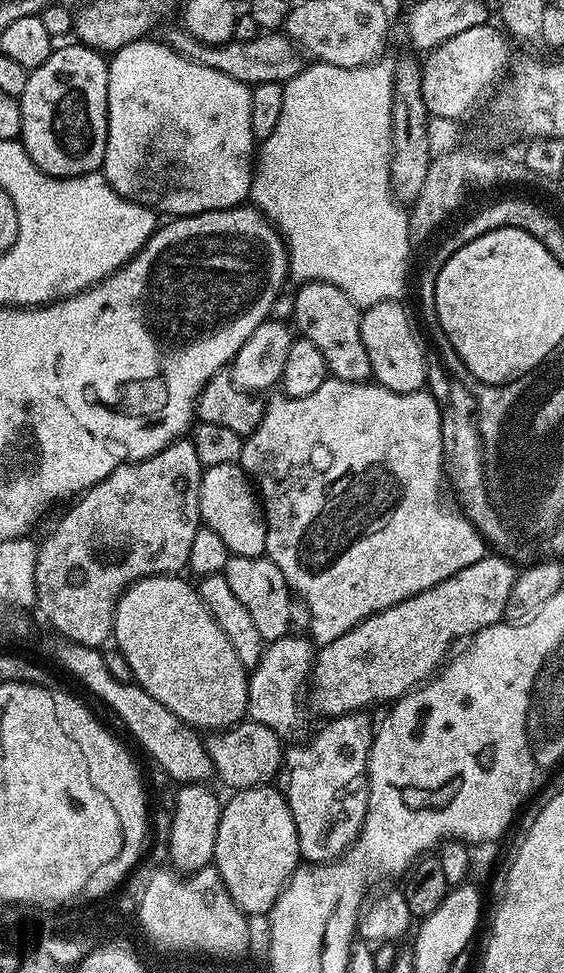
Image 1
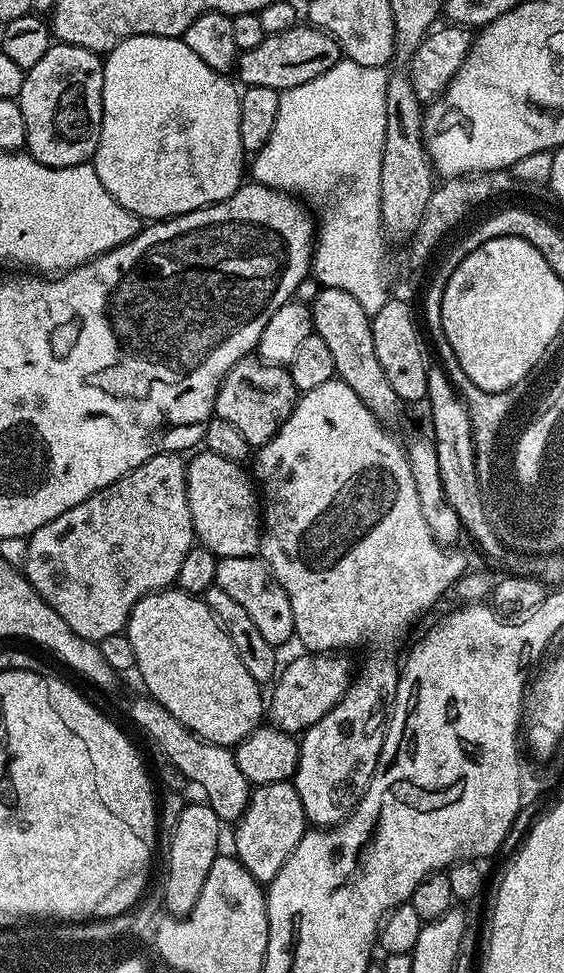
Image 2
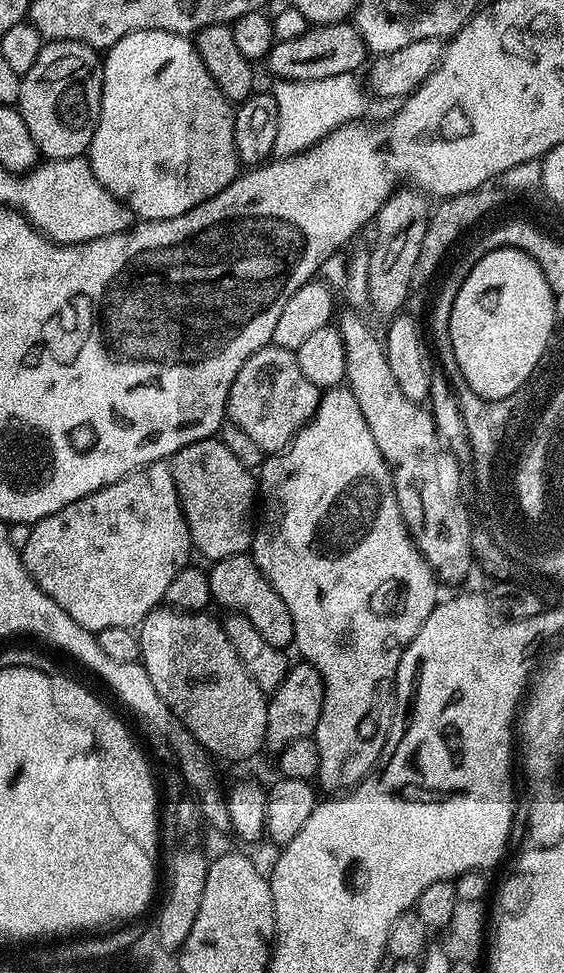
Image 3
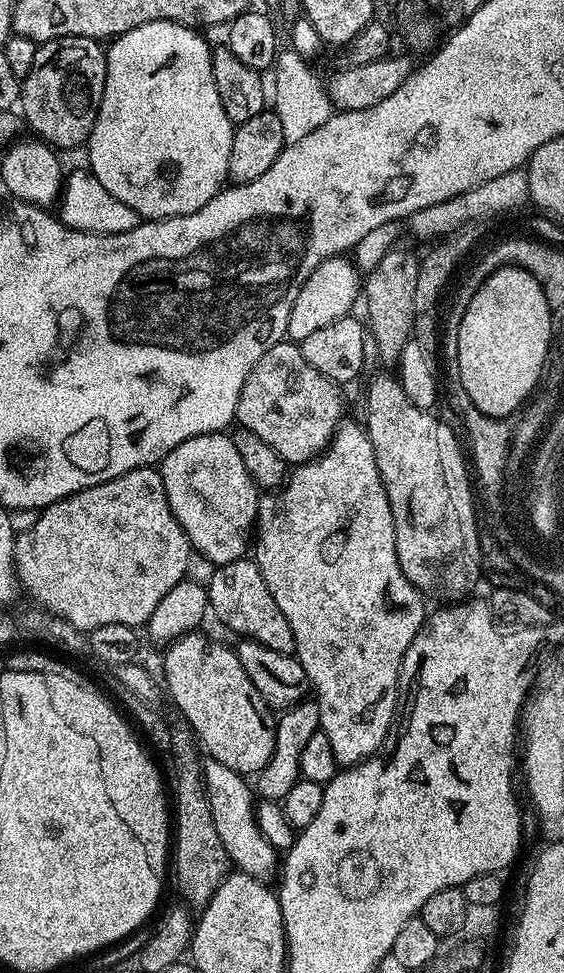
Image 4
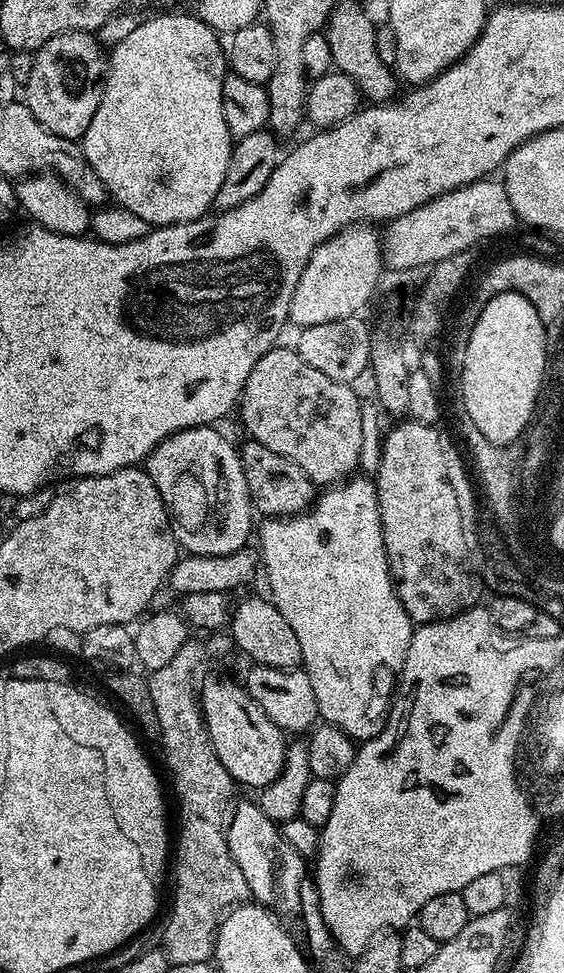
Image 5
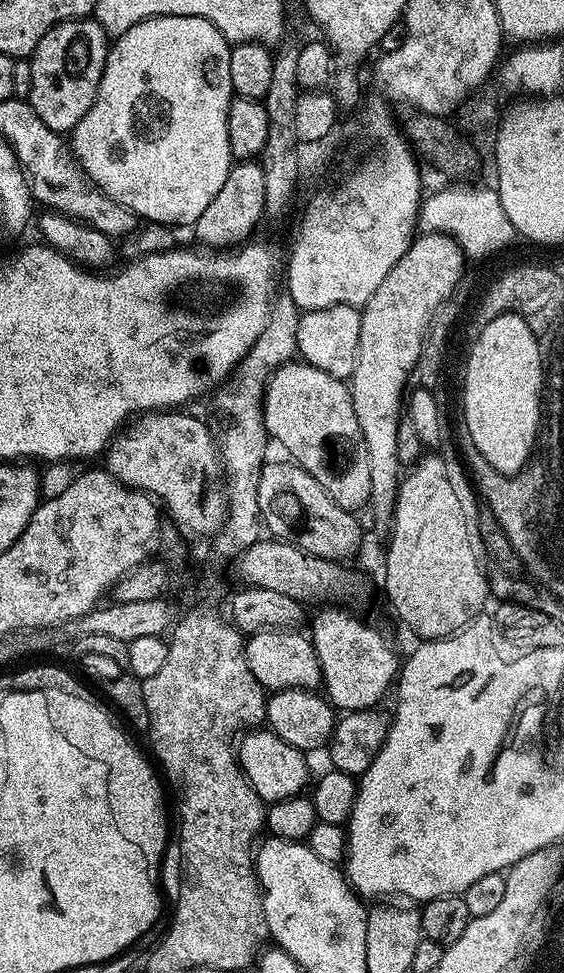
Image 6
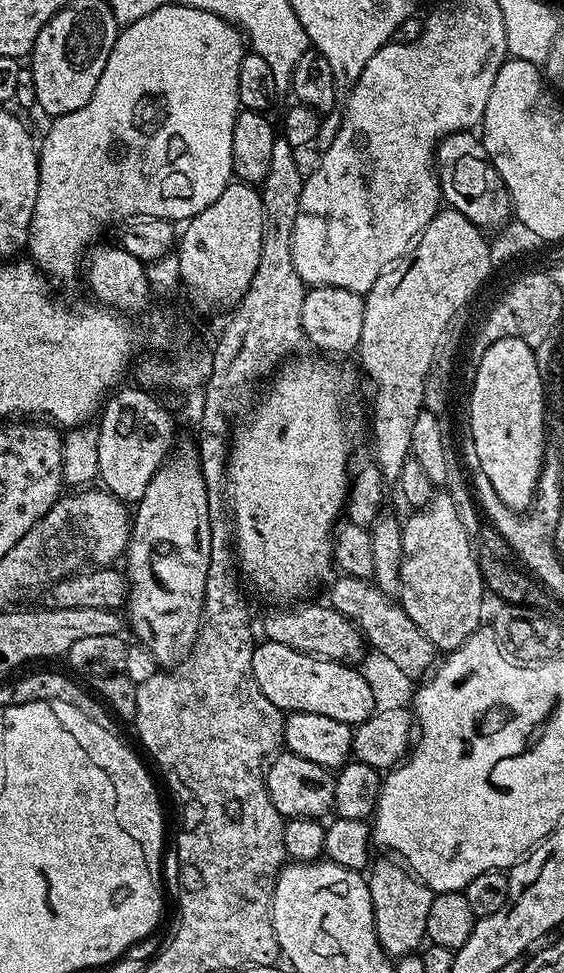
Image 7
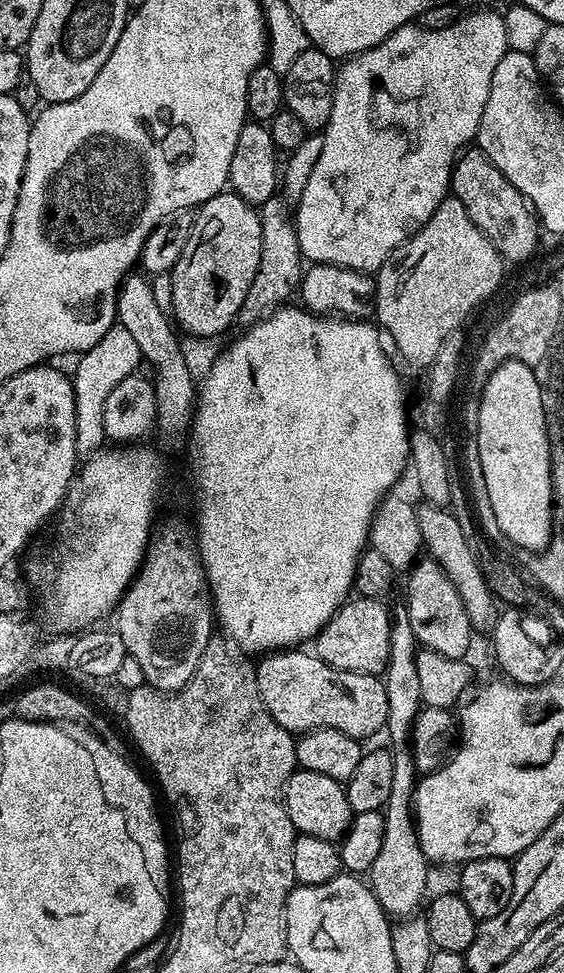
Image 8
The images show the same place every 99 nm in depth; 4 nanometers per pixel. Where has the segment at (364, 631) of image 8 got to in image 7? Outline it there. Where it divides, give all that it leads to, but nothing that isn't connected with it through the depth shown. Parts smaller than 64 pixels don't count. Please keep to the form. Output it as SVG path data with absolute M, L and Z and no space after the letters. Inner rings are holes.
M308 602L269 607L272 609L264 616L263 639L282 642L282 646L290 646L299 652L310 652L323 660L338 660L349 666L359 665L366 655L366 641L356 623L327 603L304 603Z

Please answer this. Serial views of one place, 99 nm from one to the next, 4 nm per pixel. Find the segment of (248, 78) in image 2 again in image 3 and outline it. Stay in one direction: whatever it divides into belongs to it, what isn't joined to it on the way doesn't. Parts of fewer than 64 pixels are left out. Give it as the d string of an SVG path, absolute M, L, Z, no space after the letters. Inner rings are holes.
M321 24L309 27L298 38L277 40L266 57L266 65L276 80L317 80L334 78L334 74L359 73L359 68L365 67L369 56L366 42L362 42L355 24Z

